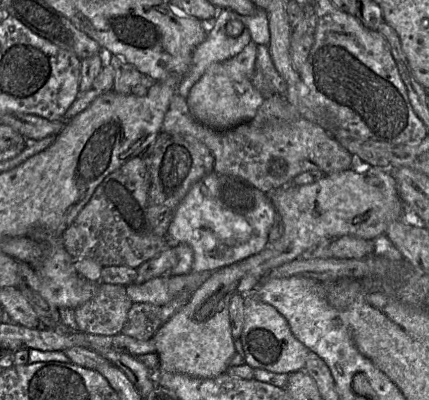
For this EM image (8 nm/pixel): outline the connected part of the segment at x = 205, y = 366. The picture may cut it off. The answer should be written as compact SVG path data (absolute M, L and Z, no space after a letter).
M356 164L354 168L349 170L324 175L311 184L288 184L267 194L269 194L277 214L283 221L284 232L282 237L275 243L267 245L260 253L214 271L191 294L188 302L160 326L153 336L153 341L161 369L196 378L214 378L225 373L230 366L230 360L237 352L229 318L230 301L235 294L247 295L253 293L272 268L299 258L304 251L319 244L328 243L345 235L375 240L385 235L390 223L403 219L407 213L407 208L399 196L391 171L379 167L364 167L362 164Z

